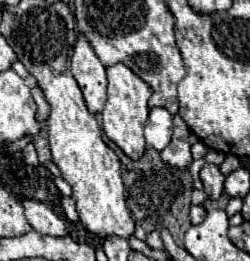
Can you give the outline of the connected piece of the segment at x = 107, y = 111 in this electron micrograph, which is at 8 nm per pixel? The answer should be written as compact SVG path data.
M122 63L108 67L106 73L108 73L108 99L102 111L102 129L108 135L108 139L114 141L130 159L138 161L146 149L144 143L144 125L148 119L146 103L152 95L152 89Z

